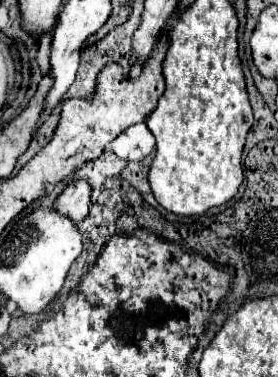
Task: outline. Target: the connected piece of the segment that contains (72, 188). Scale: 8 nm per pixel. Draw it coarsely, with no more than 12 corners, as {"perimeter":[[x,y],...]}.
{"perimeter":[[71,179],[57,211],[77,225],[89,215],[91,185]]}

